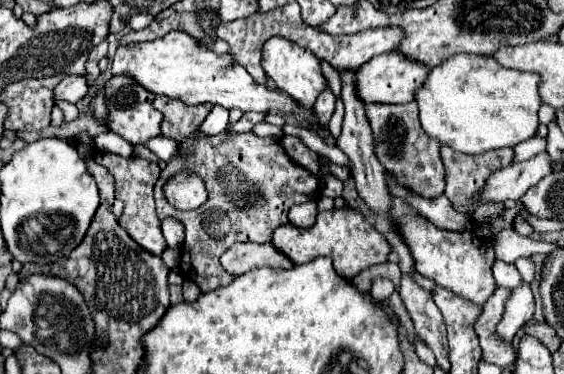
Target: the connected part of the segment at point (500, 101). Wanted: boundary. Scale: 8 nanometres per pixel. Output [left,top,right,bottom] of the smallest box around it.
[417,54,541,154]

